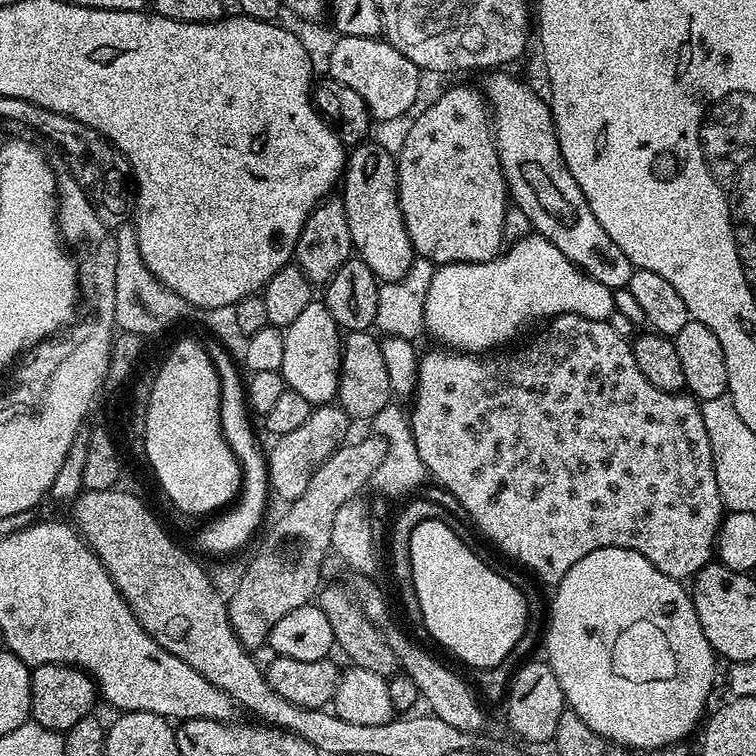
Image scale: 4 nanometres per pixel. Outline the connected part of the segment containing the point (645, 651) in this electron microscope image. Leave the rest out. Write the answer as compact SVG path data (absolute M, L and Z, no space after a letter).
M603 548L594 550L594 554L586 554L586 558L578 558L578 562L574 562L574 566L566 570L553 592L556 593L552 596L552 609L548 612L548 633L544 636L543 655L550 670L554 670L554 678L558 678L558 686L562 686L565 705L574 714L578 714L578 718L582 718L582 722L586 722L590 730L610 738L616 744L623 744L629 750L664 748L667 744L687 741L692 727L696 723L699 725L705 715L704 707L708 704L708 695L711 694L712 683L716 680L718 663L718 657L713 652L710 642L706 642L706 634L702 634L702 622L698 622L698 614L692 605L689 589L681 581L662 574L649 560L642 558L642 554L634 550Z

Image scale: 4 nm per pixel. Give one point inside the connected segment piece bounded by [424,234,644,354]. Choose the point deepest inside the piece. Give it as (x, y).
(471, 308)

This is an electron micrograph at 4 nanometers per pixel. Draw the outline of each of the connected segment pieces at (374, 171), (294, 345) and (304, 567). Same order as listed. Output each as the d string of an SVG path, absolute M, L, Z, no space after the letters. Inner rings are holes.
M361 142L347 153L342 177L342 199L355 255L381 282L401 280L414 259L410 234L400 209L397 157L380 144Z
M322 302L308 304L306 310L302 310L302 314L298 314L298 318L294 318L294 322L290 322L290 326L283 329L283 333L286 347L282 353L279 373L283 376L285 385L291 391L302 394L302 398L306 398L306 402L310 402L313 406L333 403L337 399L336 391L340 385L342 329L334 322L330 310Z
M368 434L365 440L348 443L341 443L327 460L321 462L302 498L291 501L285 507L288 509L273 522L256 557L241 574L232 597L227 597L228 617L234 634L249 650L263 645L270 630L274 630L274 622L286 618L290 610L313 603L322 587L320 563L324 555L329 555L332 546L334 514L338 514L343 504L357 499L364 487L369 487L374 470L378 470L378 466L382 466L382 458L386 458L388 443L383 436Z

